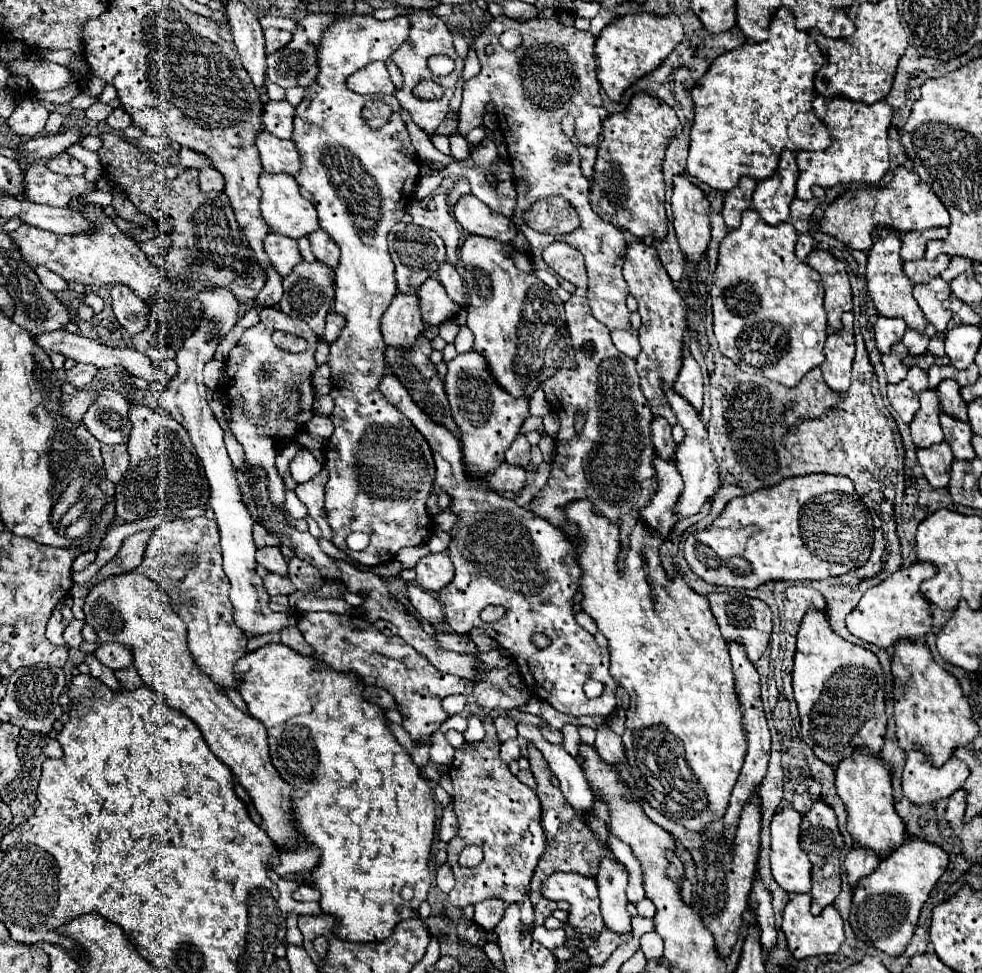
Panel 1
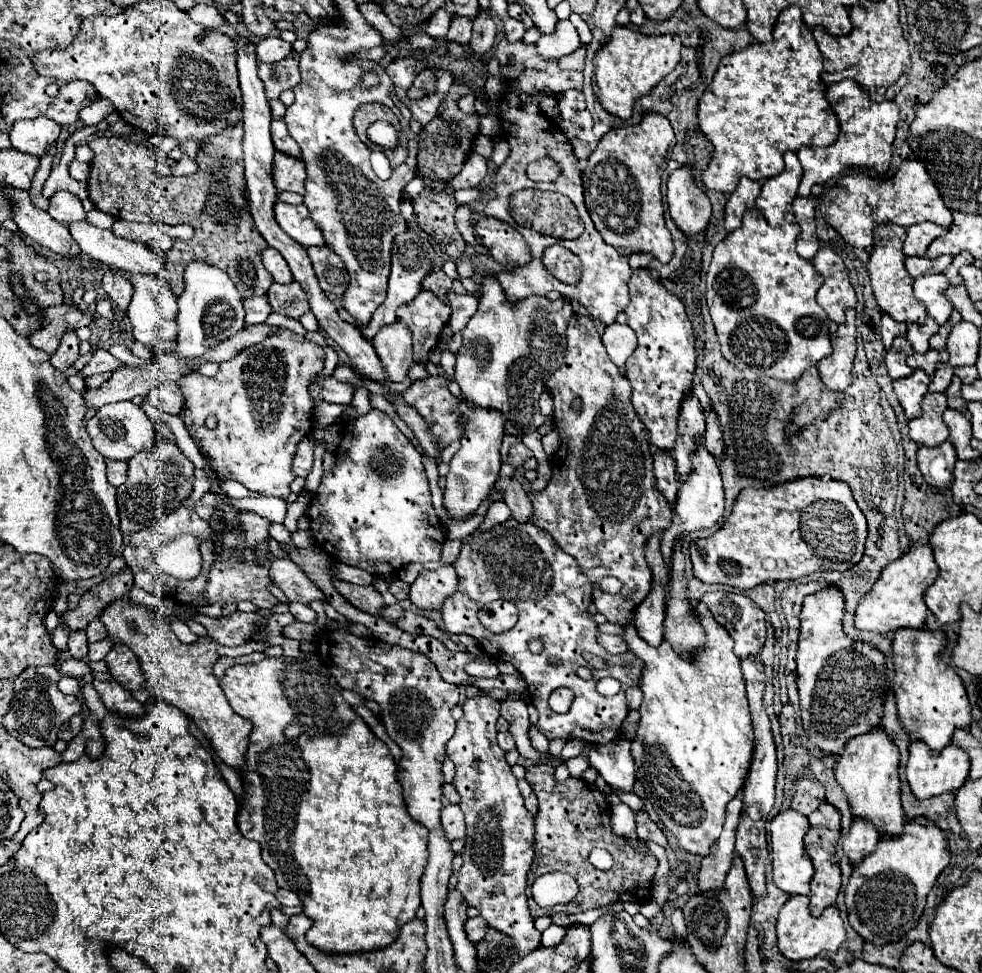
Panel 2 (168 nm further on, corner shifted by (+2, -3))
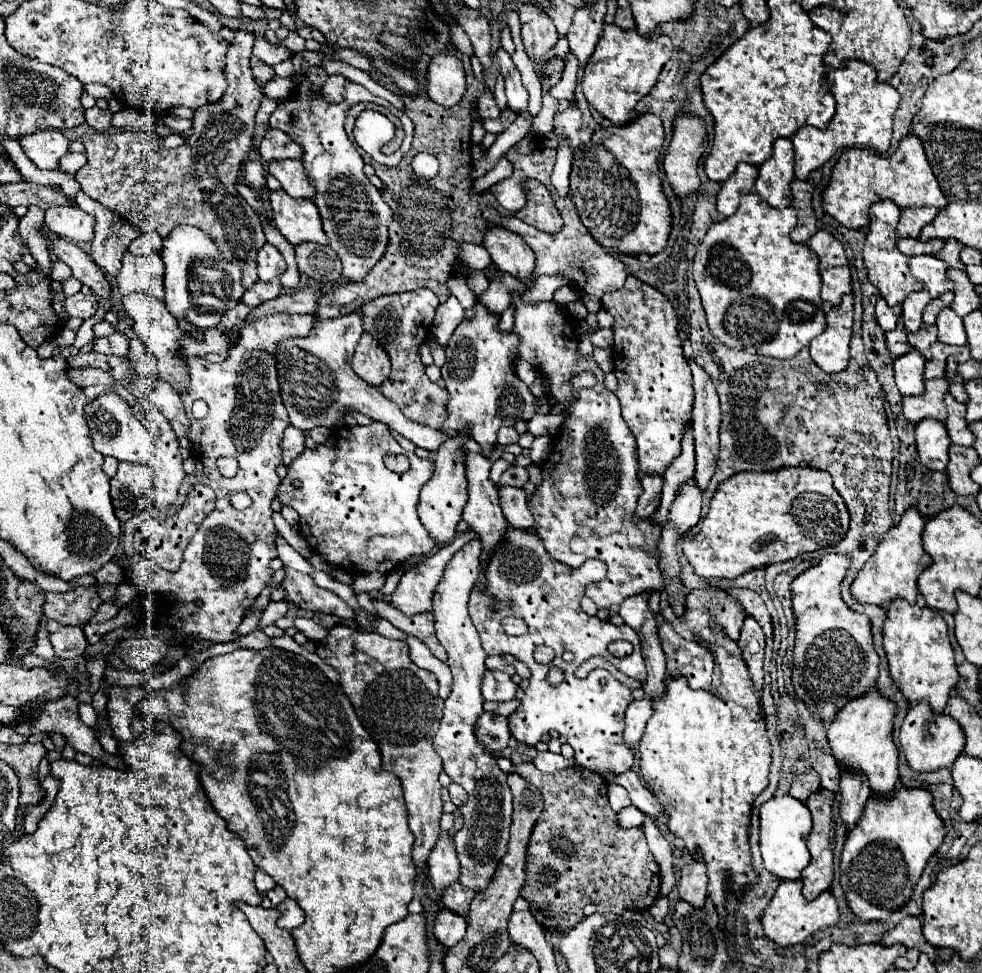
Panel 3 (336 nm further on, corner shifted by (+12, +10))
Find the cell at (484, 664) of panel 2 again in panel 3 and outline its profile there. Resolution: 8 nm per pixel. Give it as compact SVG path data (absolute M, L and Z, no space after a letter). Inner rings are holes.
M487 657L485 667L487 667L487 669L499 669L499 671L505 671L505 673L509 673L509 675L515 673L515 667L513 667L511 663L507 663L505 659L501 659L501 657Z

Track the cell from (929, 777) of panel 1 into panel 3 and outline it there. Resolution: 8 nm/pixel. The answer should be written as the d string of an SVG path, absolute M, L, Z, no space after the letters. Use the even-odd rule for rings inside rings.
M921 701L921 705L911 705L903 725L901 725L901 747L905 751L907 763L913 771L935 771L941 767L951 769L951 765L955 763L955 759L963 753L965 747L965 733L961 729L961 725L957 725L957 721L953 721L953 717L949 715L941 715L941 717L933 717L933 713L929 713L929 705L925 705L925 701ZM925 721L929 721L929 729L925 731Z

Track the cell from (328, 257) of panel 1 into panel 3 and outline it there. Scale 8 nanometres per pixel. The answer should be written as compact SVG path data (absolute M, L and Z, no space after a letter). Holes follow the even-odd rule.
M301 243L295 247L297 267L321 285L335 285L341 279L341 261L329 245Z

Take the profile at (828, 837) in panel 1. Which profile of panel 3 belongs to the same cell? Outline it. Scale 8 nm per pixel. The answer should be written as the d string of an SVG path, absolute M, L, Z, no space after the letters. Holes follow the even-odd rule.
M819 789L805 801L813 815L813 829L807 839L807 847L811 853L811 863L803 871L803 897L815 899L823 891L831 887L833 881L833 843L835 843L835 827L833 827L833 803L835 795Z

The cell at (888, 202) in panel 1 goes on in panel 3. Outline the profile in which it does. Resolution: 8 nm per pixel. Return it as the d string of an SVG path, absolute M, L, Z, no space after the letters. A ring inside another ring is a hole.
M907 135L899 147L889 155L881 157L871 149L847 149L841 153L833 167L831 181L823 191L823 209L849 229L861 229L869 225L869 207L875 201L891 199L899 207L945 207L947 199L939 189L939 183L925 157L921 139Z

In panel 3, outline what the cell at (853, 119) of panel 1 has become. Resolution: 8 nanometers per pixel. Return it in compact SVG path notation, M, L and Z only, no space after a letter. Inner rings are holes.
M847 61L843 69L831 69L827 81L837 99L837 111L827 129L801 127L793 137L795 145L795 177L807 179L811 171L827 163L843 147L869 147L885 153L891 147L893 113L899 107L901 95L889 83L879 83L875 69L865 61Z

